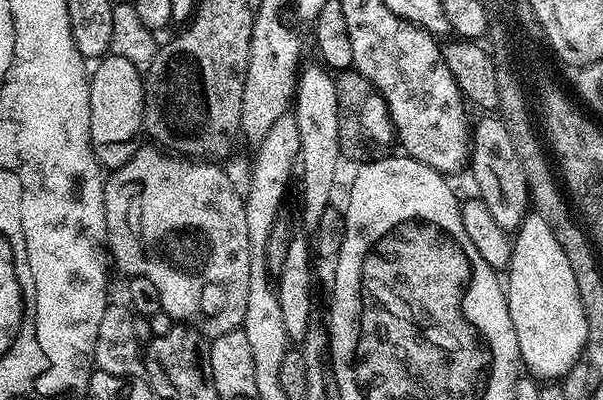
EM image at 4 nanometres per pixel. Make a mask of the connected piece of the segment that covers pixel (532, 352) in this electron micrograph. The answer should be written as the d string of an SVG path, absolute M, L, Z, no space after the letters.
M537 212L526 216L525 222L517 228L513 237L513 254L507 270L507 296L509 298L509 314L515 327L515 339L521 352L520 364L525 365L530 374L537 379L564 379L574 364L582 360L587 339L587 319L580 303L579 288L576 286L571 262L567 260L563 247L559 247L559 239L555 239L555 231Z

